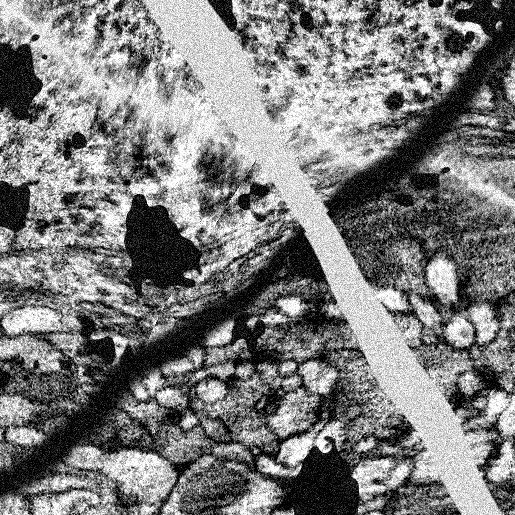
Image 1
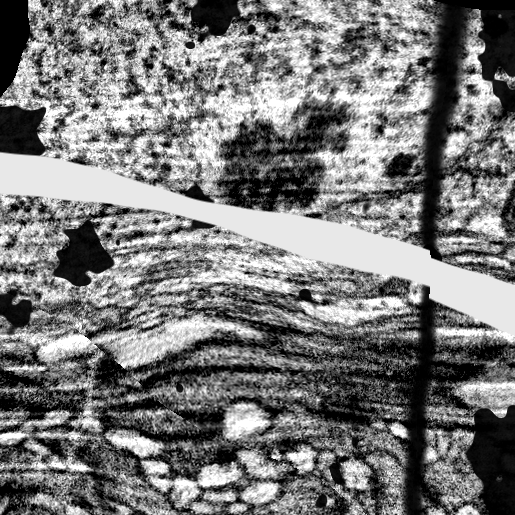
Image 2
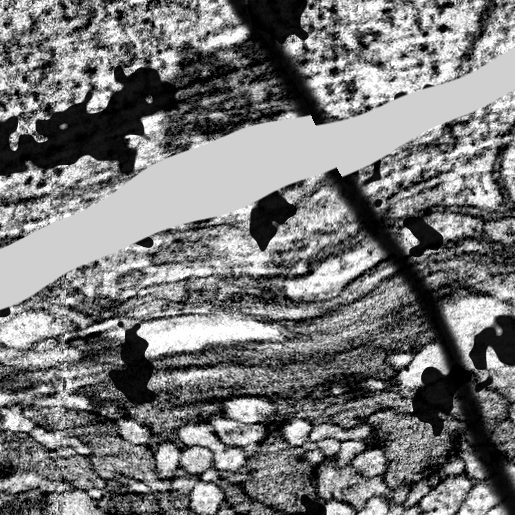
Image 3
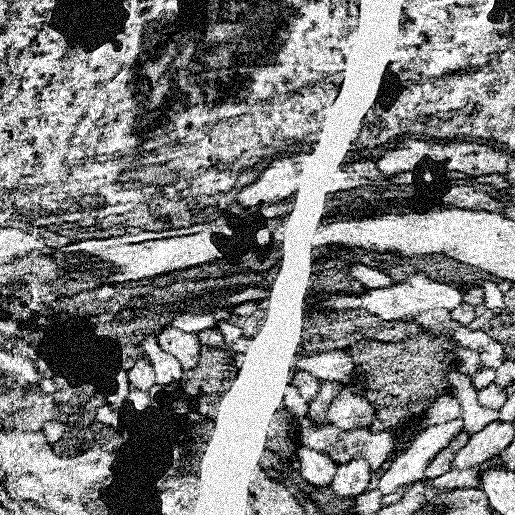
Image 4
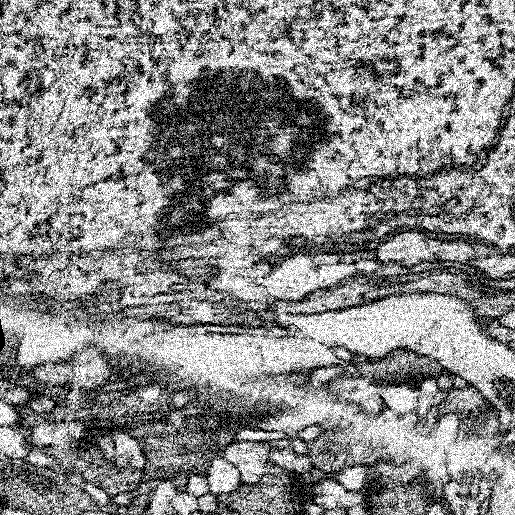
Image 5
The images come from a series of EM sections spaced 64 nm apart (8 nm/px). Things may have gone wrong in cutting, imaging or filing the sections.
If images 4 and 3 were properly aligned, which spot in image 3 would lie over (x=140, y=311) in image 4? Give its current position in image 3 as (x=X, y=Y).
(x=191, y=400)

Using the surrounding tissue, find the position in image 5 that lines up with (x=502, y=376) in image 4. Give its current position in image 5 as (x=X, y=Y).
(x=466, y=482)

